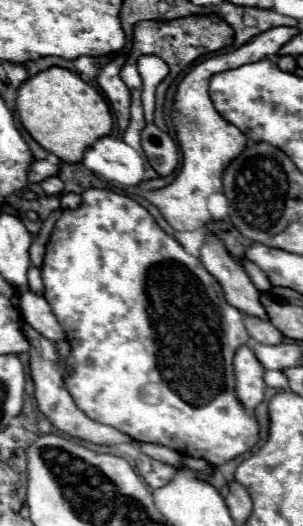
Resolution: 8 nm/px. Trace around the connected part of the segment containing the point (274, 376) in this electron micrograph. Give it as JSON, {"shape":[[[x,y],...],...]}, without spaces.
{"shape":[[[267,370],[265,372],[265,384],[271,386],[271,388],[277,388],[277,390],[287,390],[287,378],[283,376],[281,370]]]}

